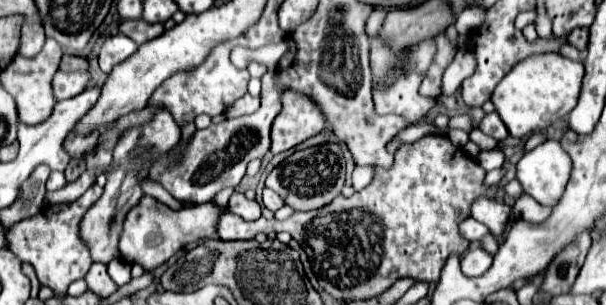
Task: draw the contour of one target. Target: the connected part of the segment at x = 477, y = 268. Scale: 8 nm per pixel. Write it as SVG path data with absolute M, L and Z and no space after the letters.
M471 247L461 255L461 271L469 277L477 277L491 267L491 261L493 257L489 253L485 253L479 247Z

